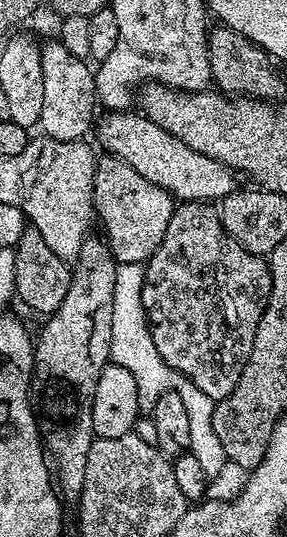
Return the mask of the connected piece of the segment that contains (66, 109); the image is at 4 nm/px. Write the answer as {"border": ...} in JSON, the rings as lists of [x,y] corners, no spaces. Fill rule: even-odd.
{"border":[[[51,41],[47,47],[41,48],[42,68],[44,69],[44,97],[46,98],[45,114],[54,115],[54,128],[48,131],[49,138],[56,141],[82,141],[87,138],[86,130],[91,130],[95,122],[96,115],[93,115],[94,107],[96,108],[96,92],[94,90],[94,71],[91,64],[85,59],[72,57],[68,49],[57,41]]]}

